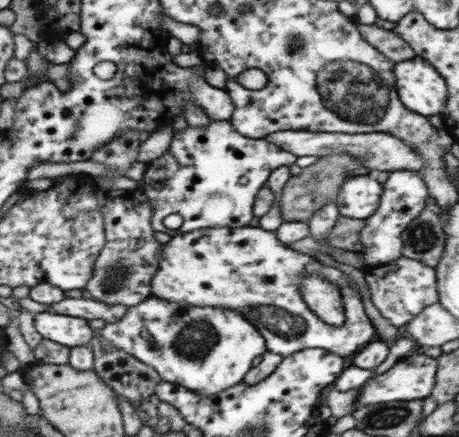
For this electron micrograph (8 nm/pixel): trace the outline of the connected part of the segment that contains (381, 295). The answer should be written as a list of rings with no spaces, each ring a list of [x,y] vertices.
[[[408,257],[398,258],[396,262],[365,272],[371,300],[392,326],[407,325],[427,306],[439,302],[435,268]]]

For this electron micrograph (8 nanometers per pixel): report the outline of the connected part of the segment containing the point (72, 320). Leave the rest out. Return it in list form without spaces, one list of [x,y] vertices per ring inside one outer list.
[[[48,310],[36,313],[34,324],[42,338],[50,339],[59,345],[70,348],[82,345],[88,346],[92,337],[96,335],[96,331],[88,324],[88,320],[52,313]]]

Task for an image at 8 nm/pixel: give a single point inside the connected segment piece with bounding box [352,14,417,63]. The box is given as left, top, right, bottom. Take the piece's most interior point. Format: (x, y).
(387, 42)

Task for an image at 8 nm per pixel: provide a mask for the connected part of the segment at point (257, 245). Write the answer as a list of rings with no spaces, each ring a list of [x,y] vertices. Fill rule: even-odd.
[[[250,225],[234,229],[228,227],[198,229],[173,236],[163,246],[160,266],[151,281],[151,296],[176,304],[190,304],[200,308],[218,306],[234,310],[258,328],[265,338],[267,350],[274,354],[287,357],[304,349],[324,349],[349,361],[360,348],[377,339],[375,327],[364,312],[360,293],[351,288],[345,274],[340,269],[320,263],[310,255],[284,246],[278,240],[275,231]],[[306,274],[317,275],[329,281],[339,289],[340,295],[344,296],[345,321],[342,325],[334,326],[322,321],[310,307],[306,306],[301,294],[301,283]]]

